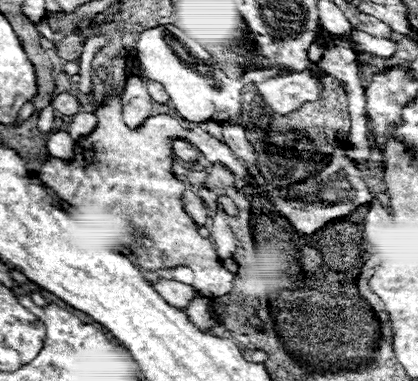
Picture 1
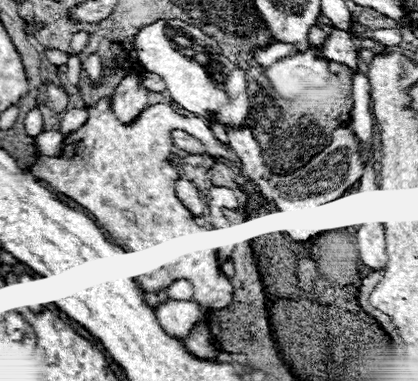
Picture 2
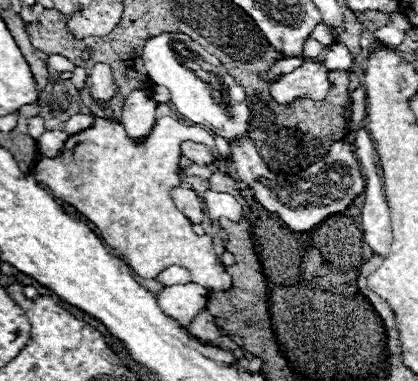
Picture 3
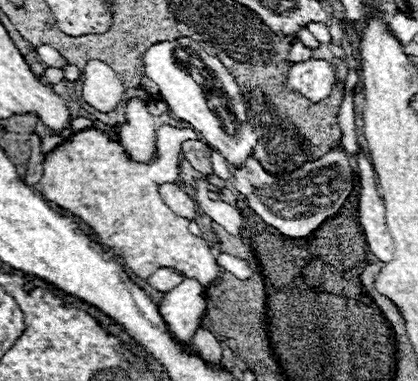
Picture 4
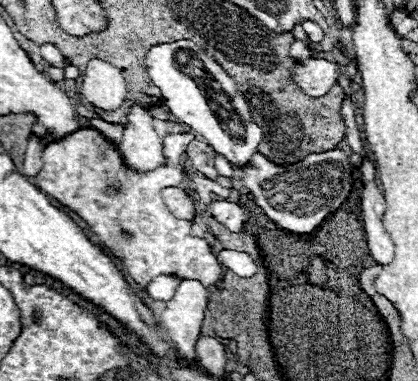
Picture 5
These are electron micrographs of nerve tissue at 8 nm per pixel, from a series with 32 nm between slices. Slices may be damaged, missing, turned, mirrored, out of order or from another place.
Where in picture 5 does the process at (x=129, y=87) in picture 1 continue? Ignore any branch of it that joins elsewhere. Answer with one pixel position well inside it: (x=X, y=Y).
(x=142, y=148)

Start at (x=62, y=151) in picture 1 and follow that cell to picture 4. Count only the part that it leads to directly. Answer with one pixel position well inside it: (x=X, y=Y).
(x=49, y=145)

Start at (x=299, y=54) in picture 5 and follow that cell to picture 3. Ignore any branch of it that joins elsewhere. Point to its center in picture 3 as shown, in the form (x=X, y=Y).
(x=283, y=67)

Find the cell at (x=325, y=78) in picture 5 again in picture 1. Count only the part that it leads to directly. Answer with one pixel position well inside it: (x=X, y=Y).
(x=284, y=94)

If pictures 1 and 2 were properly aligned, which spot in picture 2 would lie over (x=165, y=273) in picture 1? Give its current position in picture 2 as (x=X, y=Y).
(x=165, y=291)

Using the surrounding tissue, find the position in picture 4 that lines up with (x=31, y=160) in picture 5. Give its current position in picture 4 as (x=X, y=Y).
(x=32, y=166)

